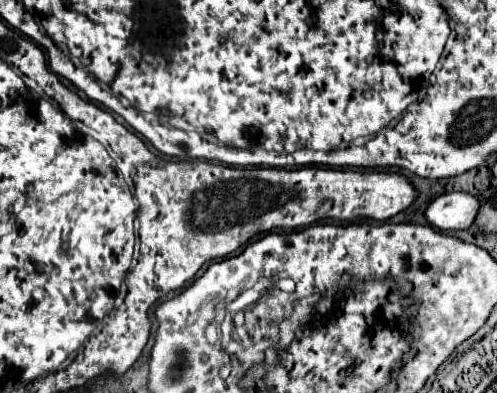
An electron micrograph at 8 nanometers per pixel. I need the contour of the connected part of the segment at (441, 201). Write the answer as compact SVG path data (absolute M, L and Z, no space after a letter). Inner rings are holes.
M450 192L432 200L426 208L426 220L438 230L464 230L478 214L478 200L466 192Z

